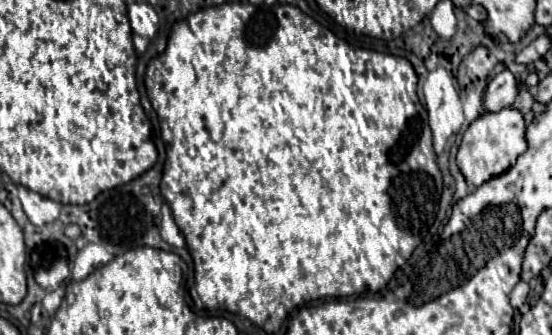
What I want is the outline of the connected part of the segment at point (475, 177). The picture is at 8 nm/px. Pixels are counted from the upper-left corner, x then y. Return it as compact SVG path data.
M505 107L497 113L487 111L481 117L477 117L463 133L463 141L457 153L457 165L461 173L465 175L467 183L479 187L491 177L497 177L503 171L507 171L517 161L517 157L525 153L525 149L527 149L525 121L523 121L521 111L513 107Z

